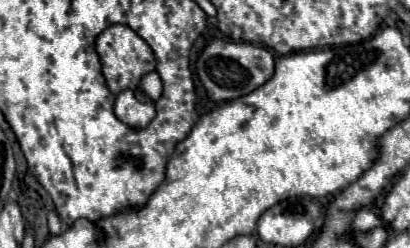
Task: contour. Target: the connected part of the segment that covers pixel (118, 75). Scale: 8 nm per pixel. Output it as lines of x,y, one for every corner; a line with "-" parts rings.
113,24
109,26
99,38
97,38
97,54
101,58
103,64
103,76
107,80
107,86
113,94
119,94
123,90
135,90
139,88
141,76
155,70
155,56
153,50
147,46
147,42
143,42
143,38
139,38
129,26
123,24

